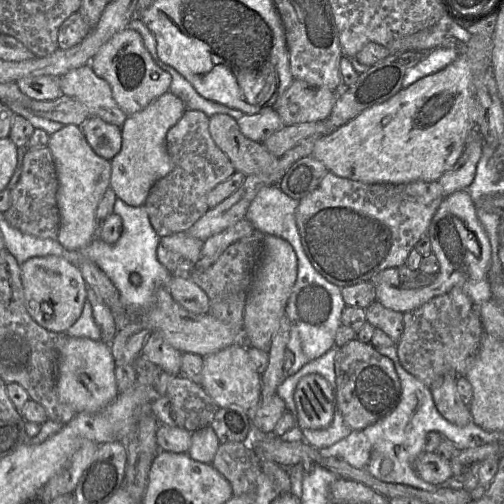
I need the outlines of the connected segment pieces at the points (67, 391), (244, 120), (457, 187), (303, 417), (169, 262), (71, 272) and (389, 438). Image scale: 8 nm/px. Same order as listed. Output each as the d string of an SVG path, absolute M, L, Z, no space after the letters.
M69 336L60 351L57 364L56 386L60 399L77 413L95 413L102 410L120 393L115 368L111 345L101 340Z
M266 108L252 115L245 114L237 120L237 123L245 137L260 143L285 127L273 108Z
M479 133L469 138L457 163L438 180L446 195L468 189L475 178L482 153L483 139Z
M312 373L302 378L296 386L294 400L301 429L324 429L331 424L336 410L336 396L321 375Z
M187 232L162 237L157 258L173 275L188 275L200 259L204 241Z
M56 255L33 257L21 266L25 303L31 317L43 328L57 333L67 330L79 319L87 301L88 286L79 265Z
M374 347L380 354L390 358L395 366L402 386L402 395L396 409L387 417L382 418L363 430L353 430L350 435L327 448L319 449L322 459L331 457L348 463L351 467L366 470L371 476L384 483L401 484L422 491L436 491L439 486L428 483L420 478L414 469L417 457L425 452L425 440L428 421L426 414L437 413L434 401L428 391L423 389L421 381L408 373L400 364L397 351Z

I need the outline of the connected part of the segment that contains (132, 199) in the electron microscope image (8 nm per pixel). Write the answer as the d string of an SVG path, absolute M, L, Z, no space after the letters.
M167 92L143 110L129 116L121 127L122 147L110 160L110 187L127 205L134 207L144 205L152 186L173 169L172 157L166 146L166 135L186 110L185 103L179 97Z

